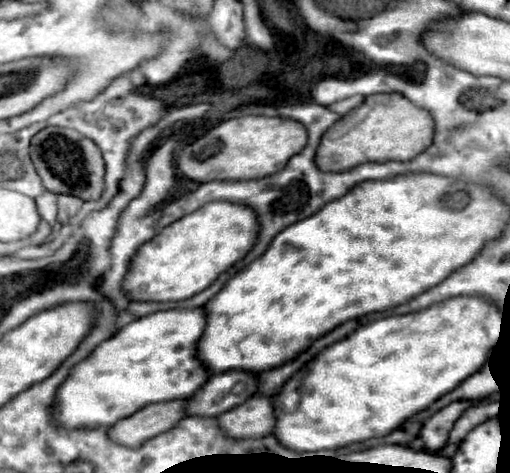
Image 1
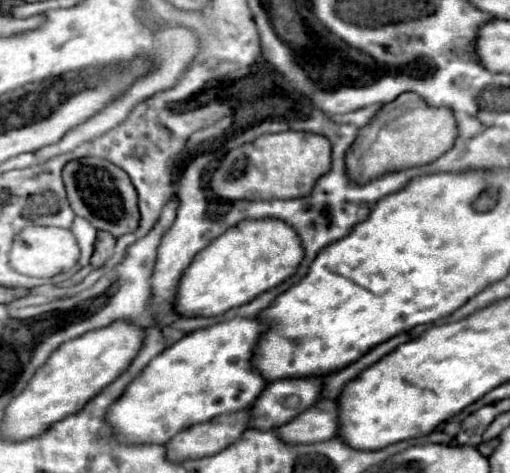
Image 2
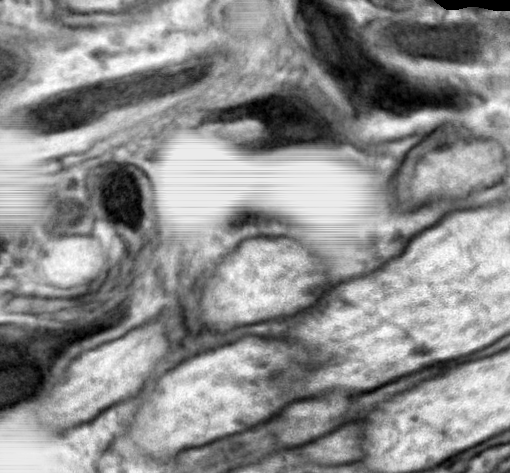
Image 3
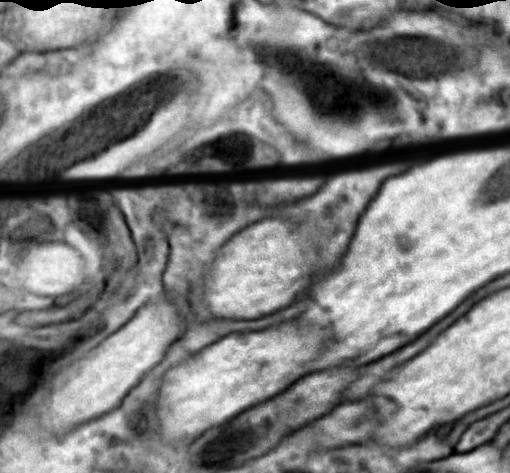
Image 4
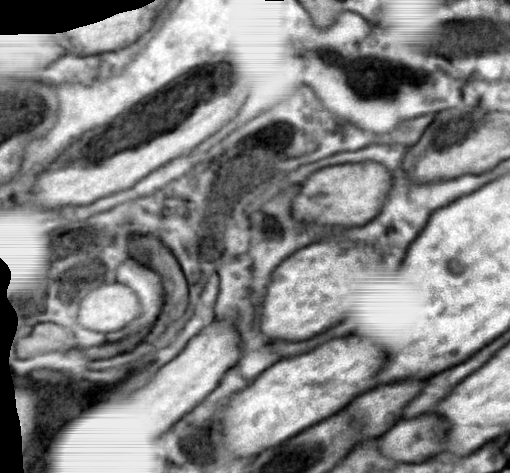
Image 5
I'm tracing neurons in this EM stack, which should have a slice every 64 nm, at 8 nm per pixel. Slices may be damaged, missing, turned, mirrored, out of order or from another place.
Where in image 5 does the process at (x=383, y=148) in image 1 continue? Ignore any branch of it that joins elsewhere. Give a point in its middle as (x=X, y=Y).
(x=463, y=141)

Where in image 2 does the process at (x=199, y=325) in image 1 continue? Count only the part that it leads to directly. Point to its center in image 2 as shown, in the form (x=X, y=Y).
(x=210, y=373)

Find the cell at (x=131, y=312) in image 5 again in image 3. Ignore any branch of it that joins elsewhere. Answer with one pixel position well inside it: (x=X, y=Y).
(x=65, y=263)

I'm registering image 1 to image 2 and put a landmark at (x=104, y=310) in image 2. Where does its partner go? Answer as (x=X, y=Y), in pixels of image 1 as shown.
(x=77, y=279)

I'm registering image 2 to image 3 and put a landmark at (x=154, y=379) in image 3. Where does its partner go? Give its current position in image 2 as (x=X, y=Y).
(x=147, y=362)

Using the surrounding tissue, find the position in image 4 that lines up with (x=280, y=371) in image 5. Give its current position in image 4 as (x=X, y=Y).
(x=229, y=346)

